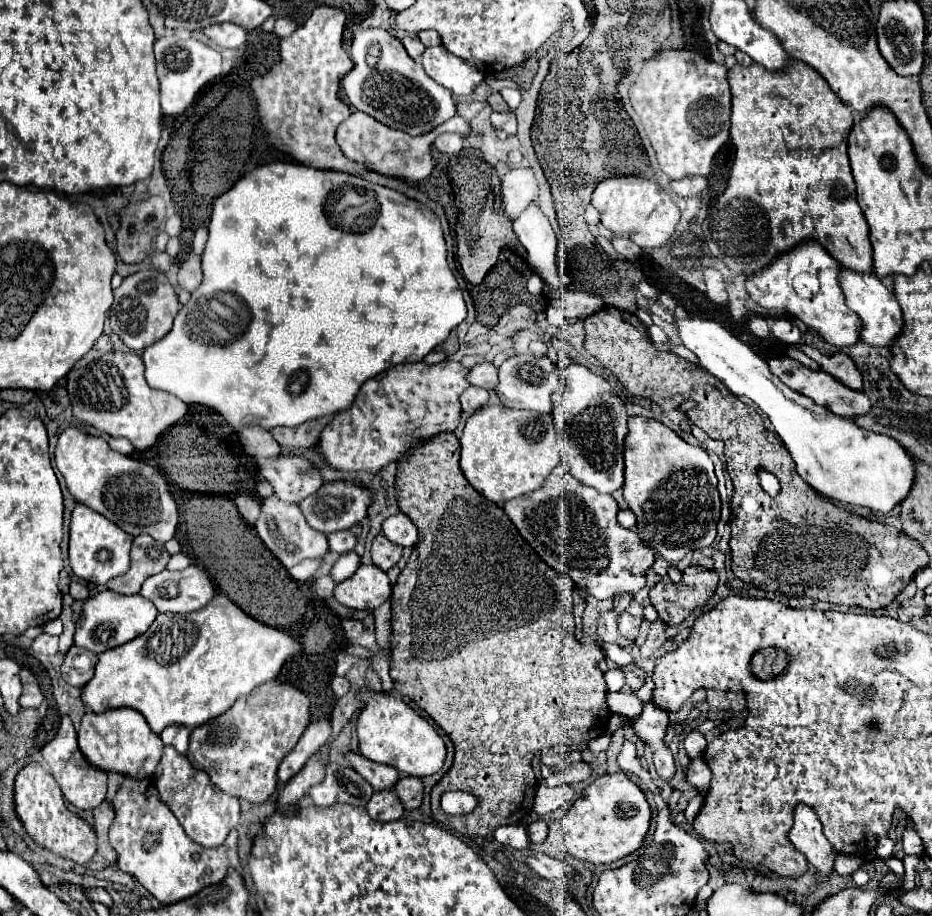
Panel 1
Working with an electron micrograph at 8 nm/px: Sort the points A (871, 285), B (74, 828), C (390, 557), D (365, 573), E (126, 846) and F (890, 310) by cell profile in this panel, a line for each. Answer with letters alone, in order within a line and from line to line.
A F
B
C
D
E

